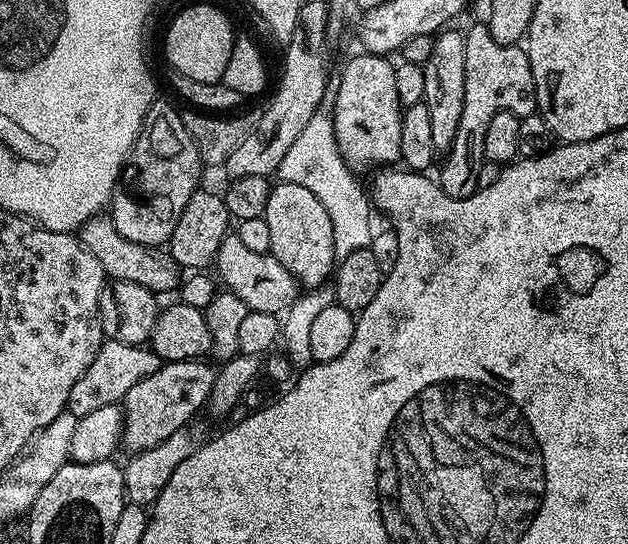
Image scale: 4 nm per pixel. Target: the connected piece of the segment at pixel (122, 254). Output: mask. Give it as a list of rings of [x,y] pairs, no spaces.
[[[97,214],[85,221],[78,229],[78,239],[87,252],[98,258],[105,277],[112,280],[134,282],[146,286],[154,294],[175,293],[182,283],[182,269],[172,255],[159,247],[147,248],[138,242],[130,242],[130,238],[122,238],[107,215]]]

